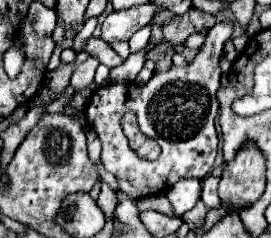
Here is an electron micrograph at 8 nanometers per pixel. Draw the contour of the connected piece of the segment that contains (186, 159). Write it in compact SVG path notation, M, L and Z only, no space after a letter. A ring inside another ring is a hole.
M220 20L206 34L206 44L198 52L196 60L186 68L172 66L168 72L154 72L146 86L138 84L108 84L98 88L88 106L86 120L102 140L102 164L108 172L120 178L120 190L134 198L150 196L168 190L180 178L202 178L212 170L218 136L214 118L218 114L216 92L220 88L220 52L226 40L234 32L232 20ZM126 112L134 112L140 130L154 138L162 152L156 160L144 160L132 151L122 134L120 120ZM118 148L118 150L116 150Z

